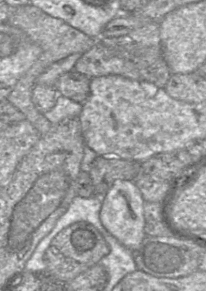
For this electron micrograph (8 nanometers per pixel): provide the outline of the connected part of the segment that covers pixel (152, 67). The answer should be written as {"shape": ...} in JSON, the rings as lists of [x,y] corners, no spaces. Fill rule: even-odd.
{"shape":[[[152,21],[124,36],[97,39],[94,46],[78,59],[73,70],[89,79],[119,75],[132,80],[149,82],[165,89],[171,72],[163,57],[160,21]]]}

